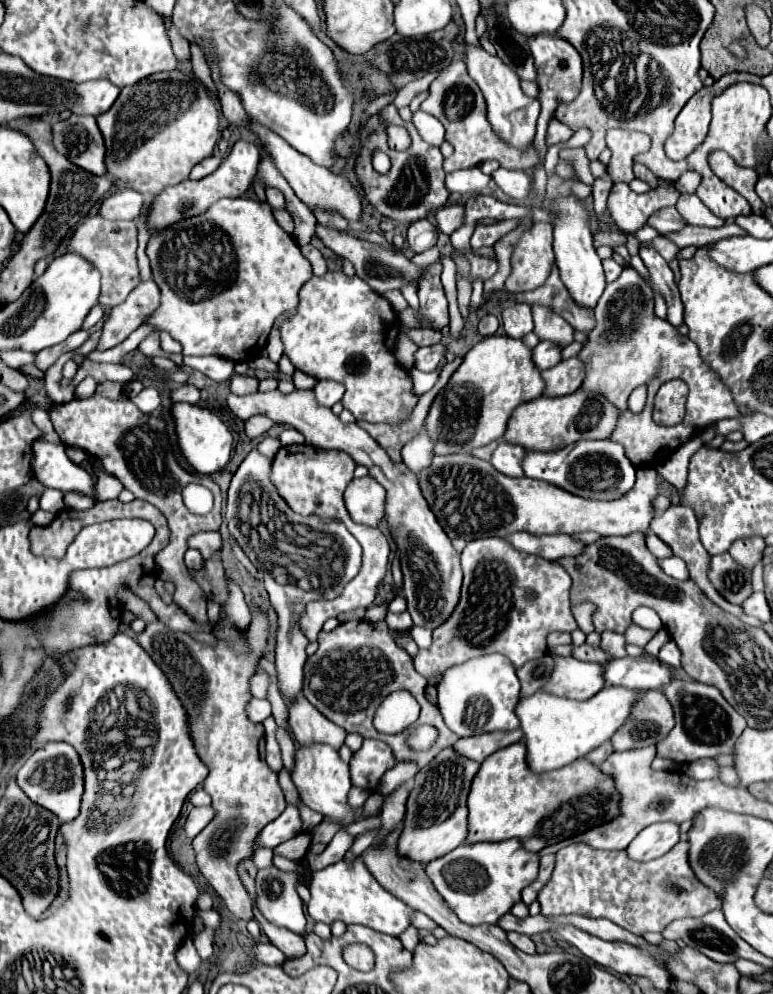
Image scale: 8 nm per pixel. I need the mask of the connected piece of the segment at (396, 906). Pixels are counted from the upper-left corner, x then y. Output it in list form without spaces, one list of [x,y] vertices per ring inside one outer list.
[[[356,858],[354,862],[340,860],[318,872],[312,872],[310,894],[312,898],[306,906],[310,918],[316,922],[324,922],[328,926],[340,920],[346,926],[362,924],[390,936],[400,936],[410,926],[412,908],[408,908],[402,900],[396,900],[388,890],[384,890],[376,882],[376,878],[372,878],[372,874],[366,870],[360,858]]]

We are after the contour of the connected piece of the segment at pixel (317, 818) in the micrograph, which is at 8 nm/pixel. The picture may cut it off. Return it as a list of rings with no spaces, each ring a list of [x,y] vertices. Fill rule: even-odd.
[[[298,802],[298,810],[300,810],[304,830],[312,830],[316,824],[319,824],[324,819],[322,814],[318,814],[314,810],[308,810],[308,806],[304,806],[302,802]]]

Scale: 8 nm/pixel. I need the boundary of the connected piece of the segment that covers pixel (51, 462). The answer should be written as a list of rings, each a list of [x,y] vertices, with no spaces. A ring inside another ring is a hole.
[[[36,440],[32,446],[32,470],[36,480],[46,488],[92,496],[92,476],[66,456],[66,446],[62,442]]]

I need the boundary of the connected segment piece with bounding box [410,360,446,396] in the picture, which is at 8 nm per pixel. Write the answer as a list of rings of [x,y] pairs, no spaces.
[[[442,360],[440,366],[438,366],[434,372],[430,372],[430,374],[420,372],[420,370],[416,370],[416,368],[410,370],[410,378],[412,378],[412,382],[414,382],[414,394],[416,394],[416,396],[422,396],[422,394],[426,394],[428,390],[432,390],[432,386],[438,382],[438,376],[440,376],[440,370],[444,368],[444,364],[446,364],[446,360]]]

